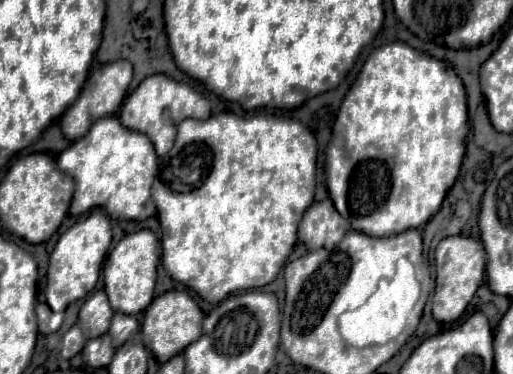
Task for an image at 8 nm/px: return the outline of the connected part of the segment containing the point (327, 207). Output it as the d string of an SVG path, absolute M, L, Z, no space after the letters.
M326 198L322 202L314 202L304 212L304 216L298 224L298 238L310 250L334 248L334 244L338 244L338 240L342 240L346 230L348 230L346 222L342 220L342 216L338 216L332 200Z

